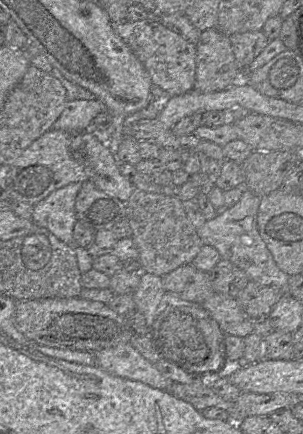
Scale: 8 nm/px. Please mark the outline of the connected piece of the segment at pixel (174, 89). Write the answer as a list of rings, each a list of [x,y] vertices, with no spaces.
[[[155,17],[140,21],[113,22],[113,29],[143,64],[156,89],[168,96],[193,90],[196,77],[196,44],[165,27]]]

